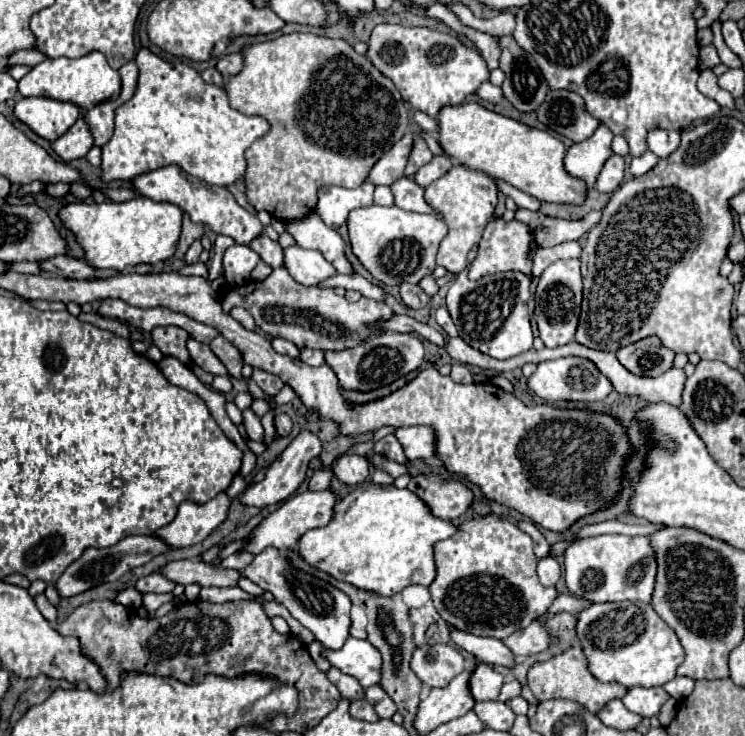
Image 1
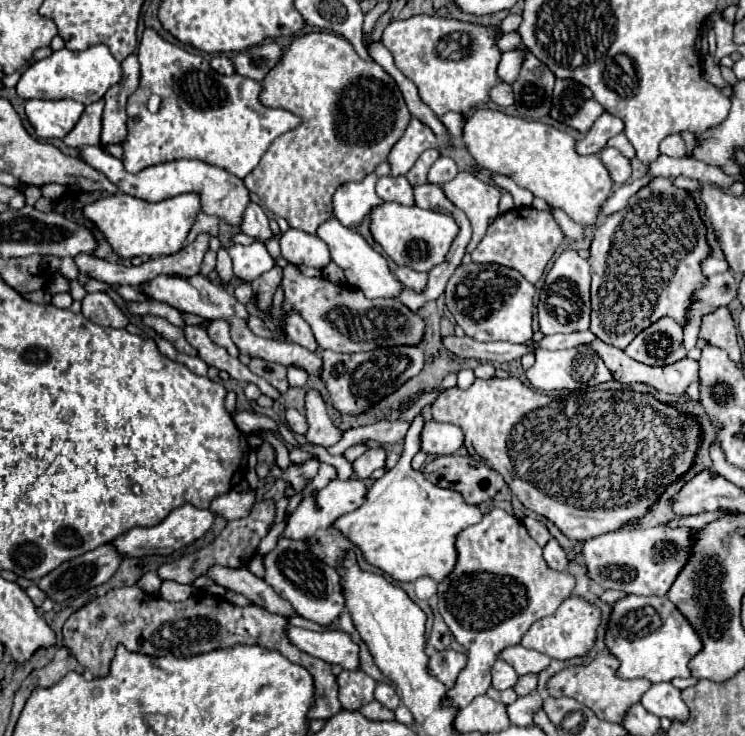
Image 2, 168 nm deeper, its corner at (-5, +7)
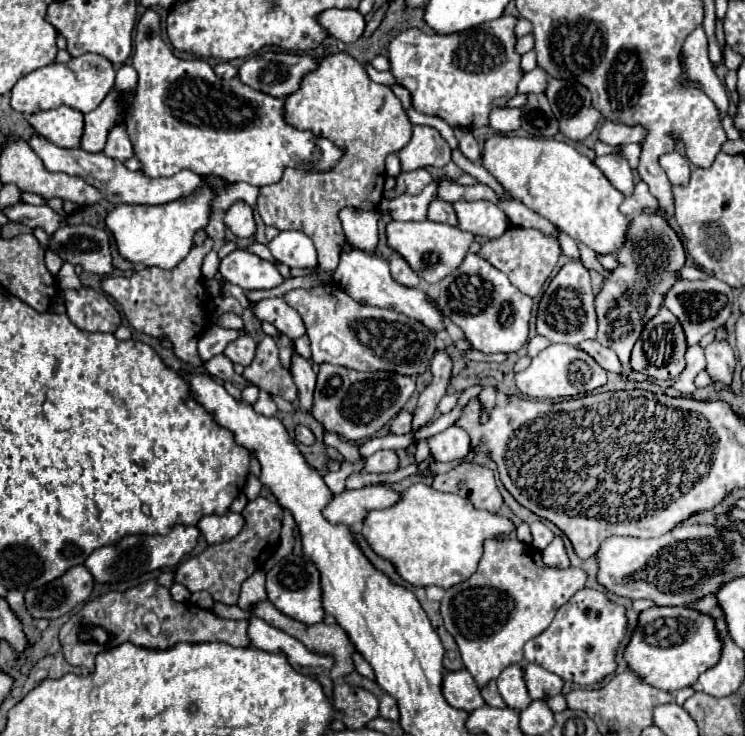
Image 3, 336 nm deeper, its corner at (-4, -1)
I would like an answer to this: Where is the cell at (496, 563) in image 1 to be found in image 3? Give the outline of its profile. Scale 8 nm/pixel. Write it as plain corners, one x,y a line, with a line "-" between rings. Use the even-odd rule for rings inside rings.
486,540
484,542
484,556
478,564
478,570
462,584
452,586
446,590
444,598
442,598
442,618
444,618
444,626
446,630
454,636
460,654
462,654
462,662
466,666
466,670
474,676
478,686
488,684
492,678
498,678
498,674
510,666
522,660
522,648
524,644
542,634
554,614
558,612
558,608
562,604
566,604
578,590
584,588
588,574
580,568
548,568
542,562
540,550
526,546
518,540

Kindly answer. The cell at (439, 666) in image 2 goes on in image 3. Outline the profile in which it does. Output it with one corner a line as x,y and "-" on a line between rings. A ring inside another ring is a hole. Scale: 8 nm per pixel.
468,670
448,672
442,684
444,698
450,706
466,712
474,712
476,708
484,706
484,698
480,696
480,688
476,686
472,674

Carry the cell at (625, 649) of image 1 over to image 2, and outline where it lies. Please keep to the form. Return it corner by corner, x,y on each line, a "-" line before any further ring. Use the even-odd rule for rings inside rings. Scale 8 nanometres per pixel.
629,594
613,604
605,632
605,646
621,662
617,676
671,682
677,676
689,678
691,672
687,662
701,650
701,640
683,614
665,596

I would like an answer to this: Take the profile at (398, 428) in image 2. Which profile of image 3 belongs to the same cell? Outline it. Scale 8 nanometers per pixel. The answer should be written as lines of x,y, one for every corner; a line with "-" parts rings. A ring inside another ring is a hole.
402,410
392,422
392,434
406,434
412,430
412,414

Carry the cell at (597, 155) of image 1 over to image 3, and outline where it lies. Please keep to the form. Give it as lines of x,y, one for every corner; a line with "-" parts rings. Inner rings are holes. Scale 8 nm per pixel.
604,122
604,126
600,128
600,140
612,146
622,146
622,144
630,144
636,142
640,144
646,136
646,128
636,124
636,126
626,126
626,124
616,124
616,122

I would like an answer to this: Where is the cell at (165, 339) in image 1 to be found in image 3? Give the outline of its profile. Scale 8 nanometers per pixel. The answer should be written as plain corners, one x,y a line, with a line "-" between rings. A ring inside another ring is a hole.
206,238
202,246
194,246
190,254
172,270
164,268
142,268
134,272
130,278
126,276
106,276
102,278
102,288
110,294
124,310
128,322
138,332
150,334
154,338
168,336
174,344
174,354
186,364
200,366
200,358
196,352
196,344
204,330
210,326
210,296
202,282
202,260
212,250
212,238

